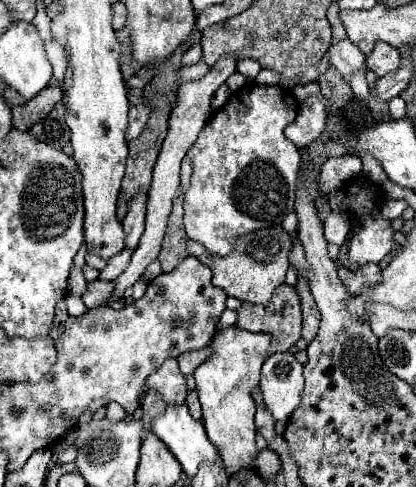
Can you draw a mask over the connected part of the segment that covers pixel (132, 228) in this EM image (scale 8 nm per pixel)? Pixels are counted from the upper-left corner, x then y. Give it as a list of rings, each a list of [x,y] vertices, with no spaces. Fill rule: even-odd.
[[[137,192],[129,200],[129,210],[127,210],[127,216],[123,218],[125,246],[127,248],[137,248],[139,238],[141,238],[141,234],[145,230],[145,202],[147,202],[145,192]]]

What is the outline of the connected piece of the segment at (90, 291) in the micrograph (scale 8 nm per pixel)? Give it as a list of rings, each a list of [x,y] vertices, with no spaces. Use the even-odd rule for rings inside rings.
[[[103,280],[91,282],[87,286],[87,290],[85,290],[85,294],[81,296],[83,302],[85,302],[85,306],[87,308],[95,308],[95,306],[101,306],[103,302],[107,302],[109,296],[111,296],[111,292],[113,292],[113,286],[115,286],[113,282],[103,282]]]

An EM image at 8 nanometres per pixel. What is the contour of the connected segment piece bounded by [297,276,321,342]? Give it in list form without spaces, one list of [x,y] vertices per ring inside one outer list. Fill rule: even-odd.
[[[297,278],[297,292],[301,296],[301,308],[303,308],[303,330],[301,330],[301,338],[311,342],[317,336],[317,328],[321,322],[321,314],[315,306],[315,300],[311,296],[309,290],[309,282],[305,278]]]

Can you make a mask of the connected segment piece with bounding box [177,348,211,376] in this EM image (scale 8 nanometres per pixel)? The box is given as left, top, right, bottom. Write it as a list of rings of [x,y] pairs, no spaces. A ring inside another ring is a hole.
[[[201,348],[201,350],[191,350],[191,352],[183,352],[177,360],[179,360],[179,370],[183,376],[189,376],[195,372],[195,368],[199,364],[203,364],[211,354],[211,348]]]

